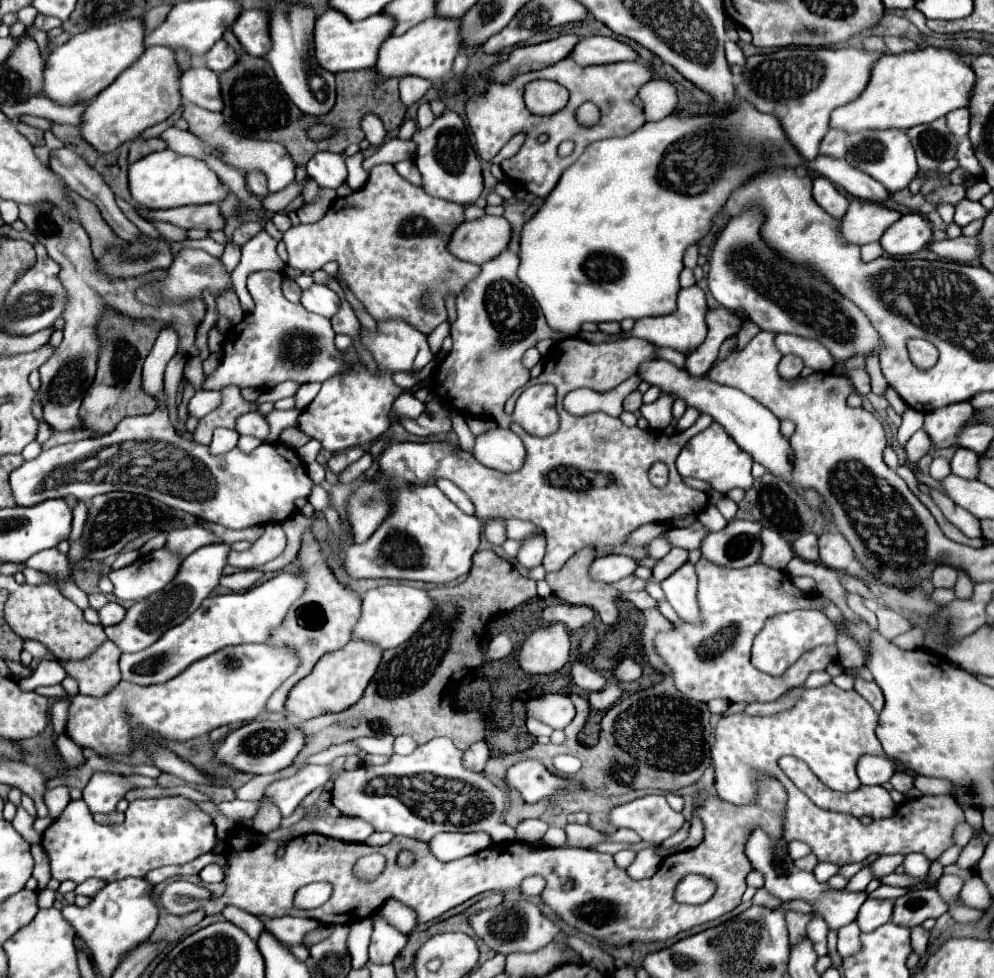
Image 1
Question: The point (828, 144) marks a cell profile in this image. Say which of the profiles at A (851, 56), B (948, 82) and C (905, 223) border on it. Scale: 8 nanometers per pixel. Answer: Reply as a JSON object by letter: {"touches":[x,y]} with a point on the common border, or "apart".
{"A":{"touches":[822,141]},"B":{"touches":[839,129]},"C":"apart"}

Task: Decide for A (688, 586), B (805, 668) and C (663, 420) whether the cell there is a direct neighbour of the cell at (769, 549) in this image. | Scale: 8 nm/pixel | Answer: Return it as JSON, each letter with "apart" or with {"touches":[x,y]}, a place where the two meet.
{"A":"apart","B":{"touches":[772,566]},"C":"apart"}

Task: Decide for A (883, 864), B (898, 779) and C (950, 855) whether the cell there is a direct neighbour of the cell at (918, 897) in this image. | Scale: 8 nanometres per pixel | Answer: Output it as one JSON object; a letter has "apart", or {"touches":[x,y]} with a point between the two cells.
{"A":"apart","B":"apart","C":"apart"}

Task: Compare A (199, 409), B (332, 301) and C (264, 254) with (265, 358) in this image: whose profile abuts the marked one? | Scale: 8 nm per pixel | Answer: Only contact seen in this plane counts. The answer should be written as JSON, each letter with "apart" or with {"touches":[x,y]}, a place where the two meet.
{"A":{"touches":[212,389]},"B":{"touches":[313,312]},"C":{"touches":[248,288]}}

